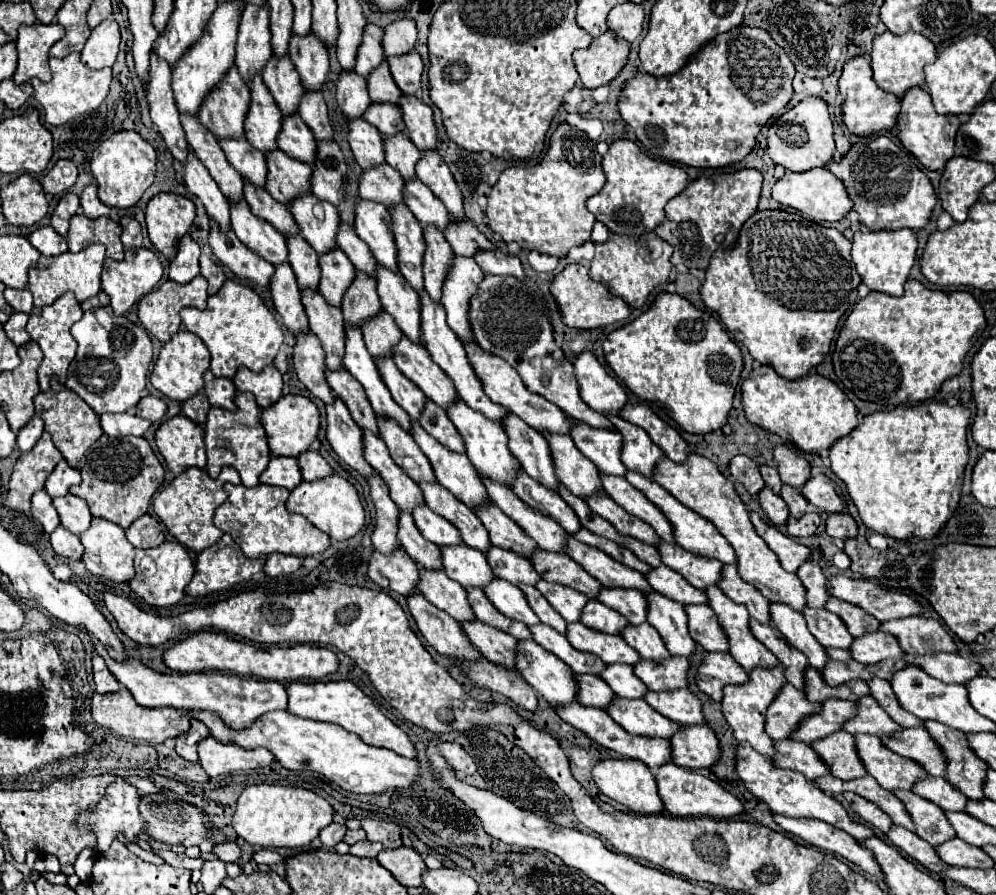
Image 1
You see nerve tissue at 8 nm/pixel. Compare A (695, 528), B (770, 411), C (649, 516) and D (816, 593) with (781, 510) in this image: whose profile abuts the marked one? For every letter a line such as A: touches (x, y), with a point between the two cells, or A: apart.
A: apart
B: apart
C: apart
D: apart

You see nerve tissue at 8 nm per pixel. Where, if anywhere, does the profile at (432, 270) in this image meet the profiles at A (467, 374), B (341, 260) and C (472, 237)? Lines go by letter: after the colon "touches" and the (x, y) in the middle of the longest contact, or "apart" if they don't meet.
A: touches (431, 298)
B: apart
C: touches (449, 244)

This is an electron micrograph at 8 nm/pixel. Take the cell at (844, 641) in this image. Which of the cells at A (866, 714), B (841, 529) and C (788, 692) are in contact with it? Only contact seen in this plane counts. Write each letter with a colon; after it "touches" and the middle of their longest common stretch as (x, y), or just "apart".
A: apart
B: apart
C: apart

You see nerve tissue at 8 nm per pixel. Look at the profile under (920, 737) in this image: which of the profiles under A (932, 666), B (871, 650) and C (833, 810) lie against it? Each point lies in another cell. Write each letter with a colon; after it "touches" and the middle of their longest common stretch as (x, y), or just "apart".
A: apart
B: apart
C: apart

